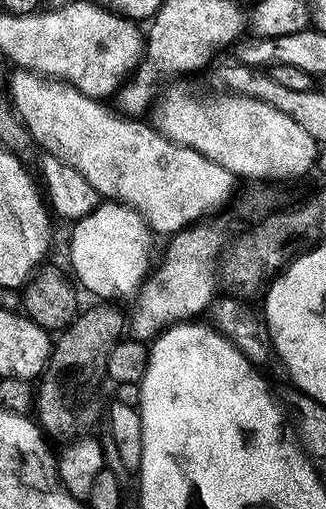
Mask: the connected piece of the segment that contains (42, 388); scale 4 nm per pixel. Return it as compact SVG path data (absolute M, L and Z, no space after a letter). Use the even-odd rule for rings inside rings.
M96 304L81 309L76 319L70 323L65 330L55 335L52 344L52 354L48 357L48 365L45 366L43 374L38 379L36 391L36 408L34 411L35 421L41 431L49 439L64 438L63 440L75 440L85 433L87 426L96 422L96 417L101 417L102 406L96 403L96 389L100 386L100 376L105 369L105 362L108 359L109 350L112 349L122 338L126 330L126 314L120 311L116 304Z

